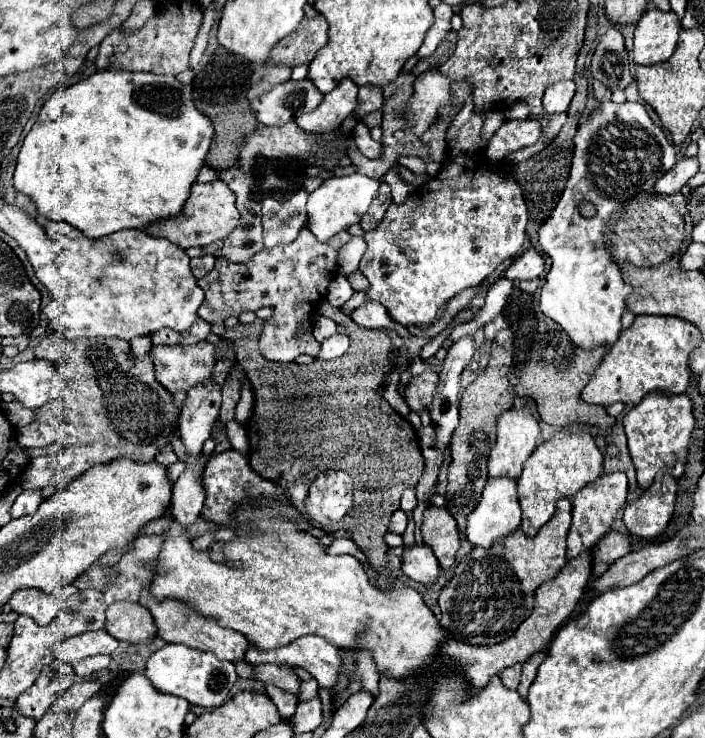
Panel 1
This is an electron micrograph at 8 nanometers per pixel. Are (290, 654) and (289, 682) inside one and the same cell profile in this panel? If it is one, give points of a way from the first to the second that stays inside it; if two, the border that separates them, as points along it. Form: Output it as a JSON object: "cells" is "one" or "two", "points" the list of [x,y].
{"cells":"two","points":[[254,666],[268,663],[277,663],[280,665],[291,665],[294,668]]}

